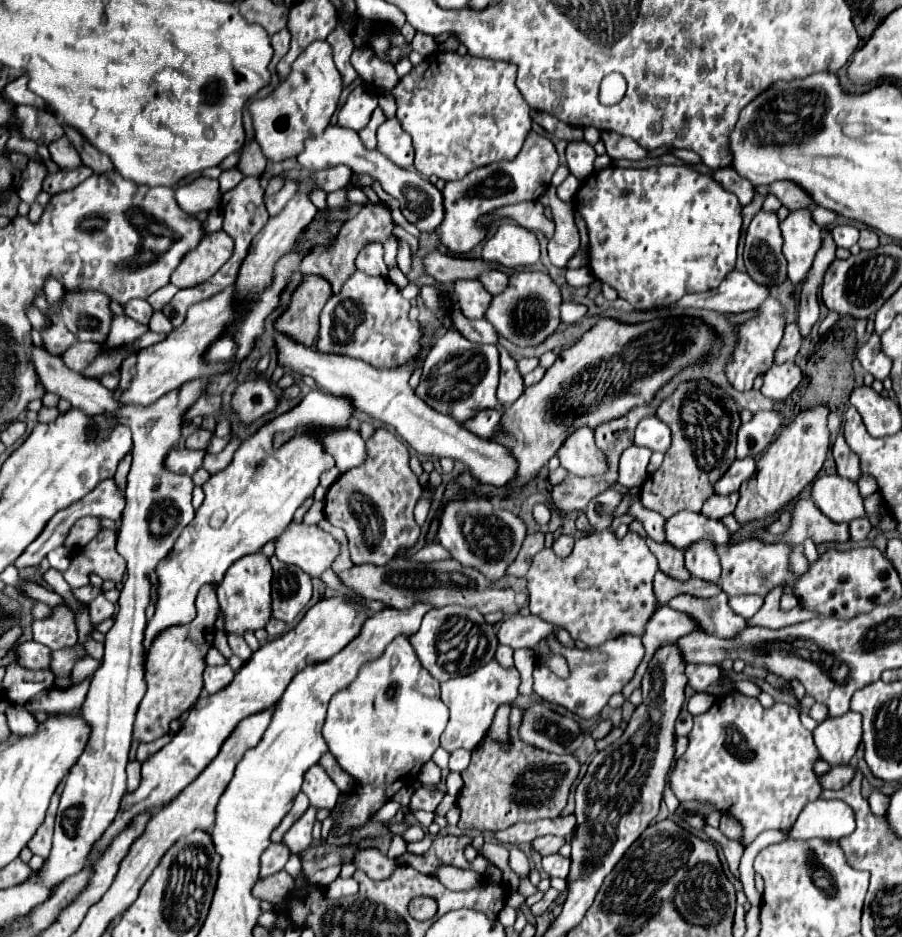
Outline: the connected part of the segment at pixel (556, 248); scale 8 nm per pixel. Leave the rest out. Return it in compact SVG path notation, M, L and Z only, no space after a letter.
M549 187L541 196L539 201L544 206L551 207L553 223L555 223L555 235L547 247L551 265L565 267L567 261L579 249L579 229L577 229L575 219L573 219L573 205L557 199L555 187Z

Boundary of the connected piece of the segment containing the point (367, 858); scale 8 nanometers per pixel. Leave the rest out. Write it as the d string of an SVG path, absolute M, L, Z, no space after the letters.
M363 849L363 851L357 851L355 865L357 869L365 871L371 879L387 879L397 867L397 861L389 859L377 849Z

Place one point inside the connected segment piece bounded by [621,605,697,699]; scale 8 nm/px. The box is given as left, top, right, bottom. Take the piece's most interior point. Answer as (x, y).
(666, 624)

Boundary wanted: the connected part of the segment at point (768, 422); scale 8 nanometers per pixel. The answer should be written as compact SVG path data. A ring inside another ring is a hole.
M759 411L749 423L743 423L737 433L737 459L743 459L747 455L759 459L759 455L781 431L781 421L783 419L777 411Z

